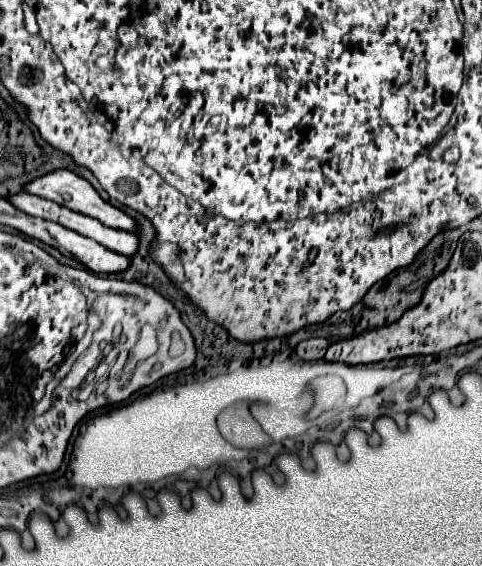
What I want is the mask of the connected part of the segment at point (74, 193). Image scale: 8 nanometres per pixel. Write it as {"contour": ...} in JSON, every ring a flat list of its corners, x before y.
{"contour":[[53,170,45,176,39,176,31,182,27,182,23,186,25,192,29,194,35,194,35,196,41,196,41,198,47,198,47,200,53,200,73,212,79,212,79,214,85,214,85,216,93,216,97,218,99,222,103,222,105,226,111,226,111,228,121,228,121,230,127,230,127,232,135,232,135,220,131,220,127,214,123,214,119,208,111,206,109,202,101,200,101,196,95,192,95,188,83,180,81,176,69,172,69,170]]}

